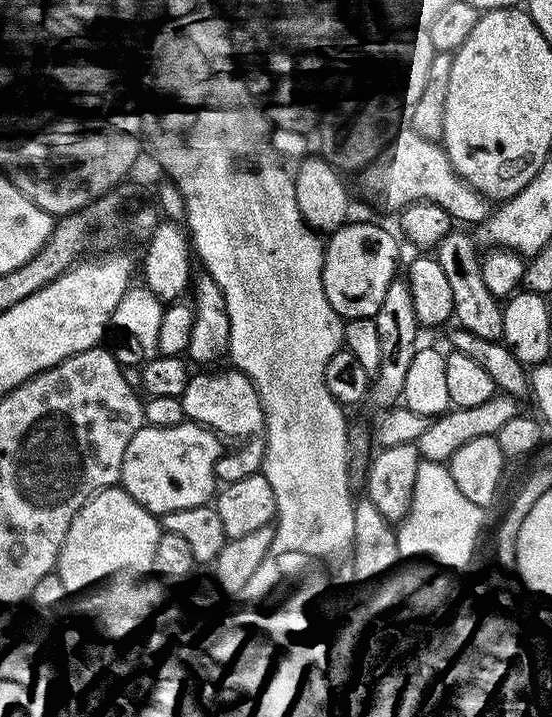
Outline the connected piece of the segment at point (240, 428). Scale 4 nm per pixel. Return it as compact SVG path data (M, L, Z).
M229 368L224 372L212 374L191 375L187 382L186 390L180 396L183 412L187 419L203 424L213 431L240 432L250 434L260 433L264 427L264 408L257 388L244 372L236 368Z

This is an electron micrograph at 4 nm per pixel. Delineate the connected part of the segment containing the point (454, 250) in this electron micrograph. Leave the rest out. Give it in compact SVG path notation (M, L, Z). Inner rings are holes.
M451 230L434 249L436 261L446 270L446 278L450 278L450 291L454 294L454 310L452 315L459 327L470 334L478 334L478 338L503 341L504 309L501 301L490 290L486 290L486 282L482 282L481 255L471 238L464 232Z

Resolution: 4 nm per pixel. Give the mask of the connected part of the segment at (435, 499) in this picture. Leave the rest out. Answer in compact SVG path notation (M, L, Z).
M421 459L418 478L414 478L410 510L396 528L400 555L404 558L421 556L444 568L464 568L476 556L480 531L484 528L484 515L485 509L470 502L470 498L465 498L462 490L454 486L447 463Z

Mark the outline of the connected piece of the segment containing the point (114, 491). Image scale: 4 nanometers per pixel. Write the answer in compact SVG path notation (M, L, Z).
M123 487L102 488L80 507L78 514L74 514L74 522L70 522L70 530L66 530L61 544L55 571L60 573L70 594L87 593L100 586L95 584L115 576L147 577L144 575L154 569L154 550L158 550L161 531L159 519L147 512Z

